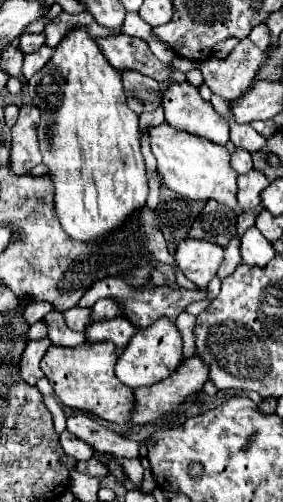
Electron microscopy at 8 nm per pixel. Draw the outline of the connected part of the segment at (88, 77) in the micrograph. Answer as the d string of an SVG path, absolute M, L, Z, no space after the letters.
M76 28L64 38L64 42L60 42L60 46L56 46L52 60L30 78L28 96L42 112L38 142L48 168L46 174L54 184L54 210L60 226L64 226L64 232L74 240L90 244L124 228L134 212L144 208L148 198L148 182L146 164L140 152L138 114L126 106L120 72L106 62L94 38L90 38L84 28Z

